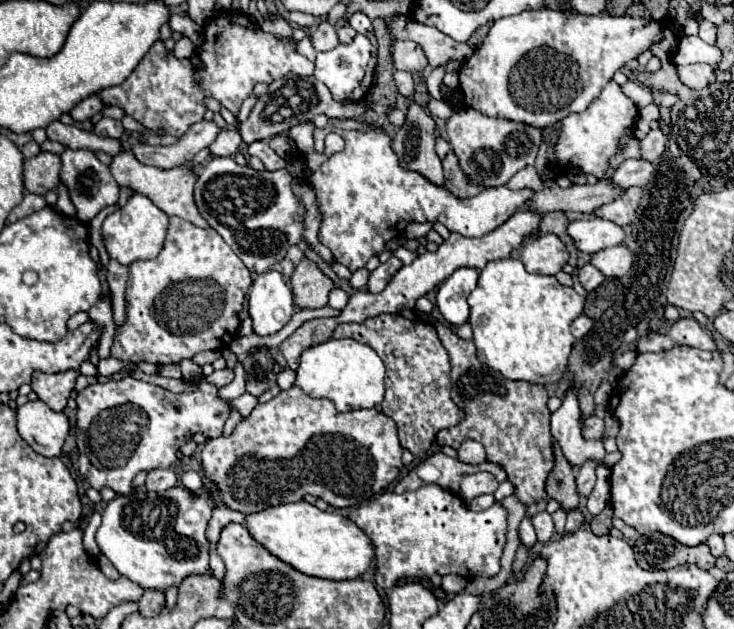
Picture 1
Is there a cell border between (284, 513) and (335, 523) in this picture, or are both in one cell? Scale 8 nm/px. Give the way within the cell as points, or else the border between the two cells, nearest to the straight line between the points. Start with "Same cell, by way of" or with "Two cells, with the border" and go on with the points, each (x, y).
Same cell, by way of (309, 525)

